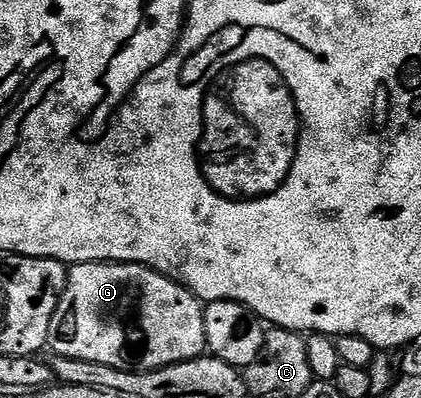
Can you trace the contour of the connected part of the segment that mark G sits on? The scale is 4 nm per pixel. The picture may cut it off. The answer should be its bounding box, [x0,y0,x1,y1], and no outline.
[49,261,206,373]

